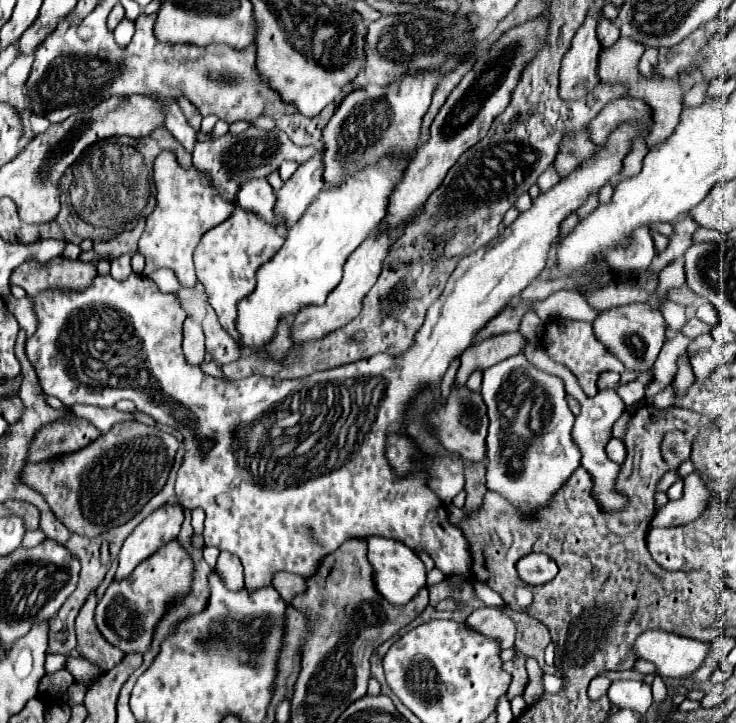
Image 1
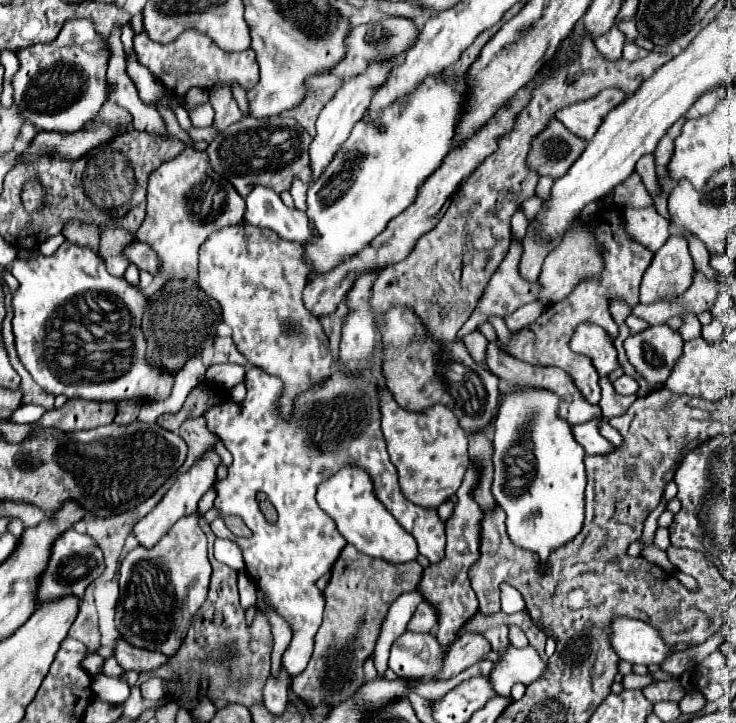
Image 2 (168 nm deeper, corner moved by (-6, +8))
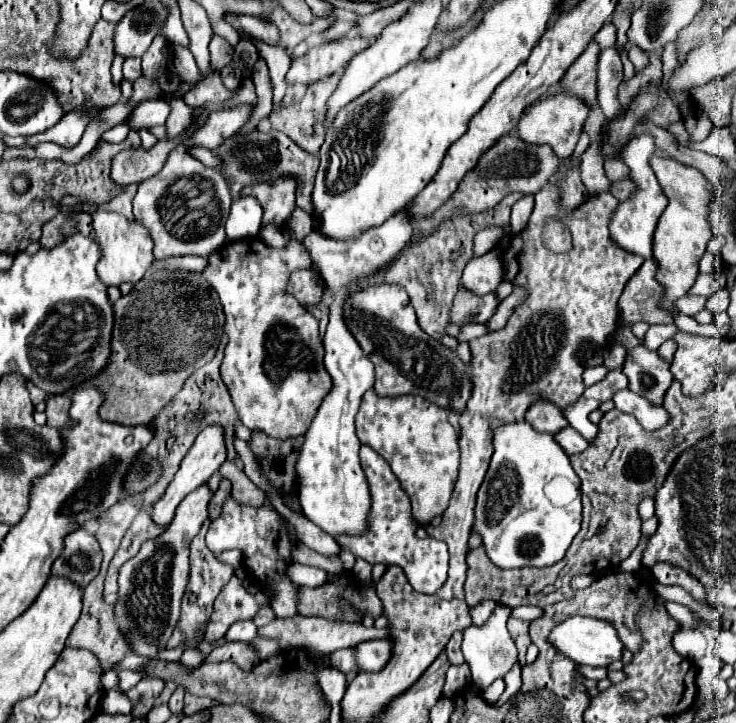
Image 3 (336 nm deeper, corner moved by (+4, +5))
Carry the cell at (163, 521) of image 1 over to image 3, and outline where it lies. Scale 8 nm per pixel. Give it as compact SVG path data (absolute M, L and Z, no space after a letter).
M212 424L212 426L206 426L200 434L198 434L198 438L196 438L196 442L194 442L194 446L190 448L190 452L186 454L186 458L182 460L182 464L180 464L180 470L176 472L176 476L174 476L174 480L170 482L170 486L166 488L166 492L164 492L164 496L152 506L152 520L156 522L156 524L160 524L160 526L166 526L166 524L170 524L172 522L172 518L174 518L174 510L178 508L178 504L192 492L192 490L196 490L198 486L202 486L222 464L224 464L224 460L226 460L226 442L224 442L224 428L220 426L220 424Z

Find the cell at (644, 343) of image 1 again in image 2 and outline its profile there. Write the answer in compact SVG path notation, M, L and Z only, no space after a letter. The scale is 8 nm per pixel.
M666 323L652 325L624 341L626 355L648 383L664 383L682 353L682 337Z

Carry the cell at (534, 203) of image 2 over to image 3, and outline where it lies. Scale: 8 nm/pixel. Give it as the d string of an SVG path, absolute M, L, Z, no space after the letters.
M488 227L478 232L474 238L474 258L480 257L496 245L500 238L505 234L504 227Z

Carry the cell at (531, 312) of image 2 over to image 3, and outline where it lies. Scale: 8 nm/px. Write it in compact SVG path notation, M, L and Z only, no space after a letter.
M466 324L460 328L460 334L456 336L458 342L470 342L472 338L476 336L482 336L486 332L486 326L484 324Z

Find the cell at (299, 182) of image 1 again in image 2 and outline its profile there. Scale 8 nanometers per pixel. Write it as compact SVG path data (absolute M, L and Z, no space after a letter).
M398 59L394 61L384 61L384 63L370 63L370 67L362 73L362 75L356 75L352 79L348 79L340 89L338 93L334 95L334 99L320 111L320 117L316 121L316 137L310 145L310 169L312 169L312 181L316 181L322 171L330 165L330 159L334 159L334 155L338 153L338 147L342 147L342 143L350 137L350 131L354 129L354 125L362 119L362 113L366 111L366 107L370 105L370 97L374 93L374 87L382 85L388 77L388 71L392 65L396 65Z

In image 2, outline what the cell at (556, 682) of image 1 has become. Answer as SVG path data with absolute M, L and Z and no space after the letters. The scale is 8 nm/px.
M510 647L506 653L500 653L500 661L490 673L492 685L500 697L510 697L510 689L514 683L530 685L544 675L546 663L540 659L534 647L516 649Z

